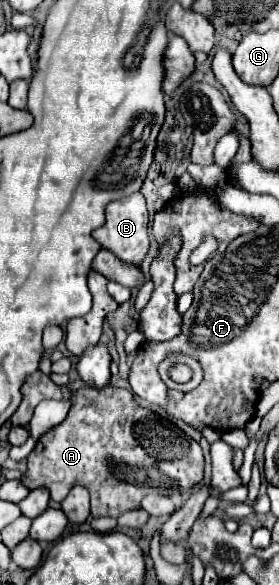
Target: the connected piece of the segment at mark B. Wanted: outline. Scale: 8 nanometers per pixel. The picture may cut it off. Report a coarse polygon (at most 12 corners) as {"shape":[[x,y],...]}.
{"shape":[[132,193],[106,205],[94,239],[126,263],[148,253],[148,209]]}

